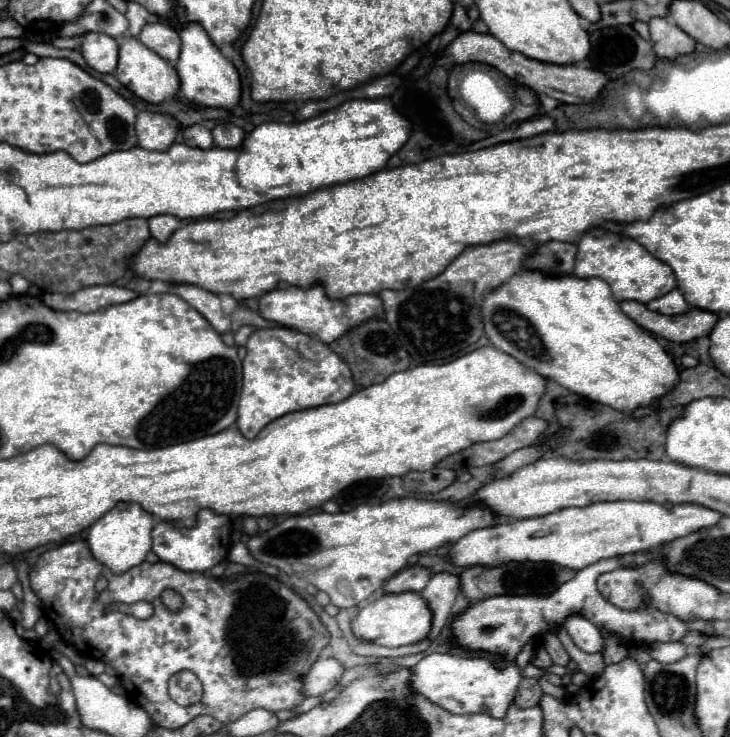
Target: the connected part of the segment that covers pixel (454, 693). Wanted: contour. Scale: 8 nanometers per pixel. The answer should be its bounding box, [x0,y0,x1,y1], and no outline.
[410,654,522,718]

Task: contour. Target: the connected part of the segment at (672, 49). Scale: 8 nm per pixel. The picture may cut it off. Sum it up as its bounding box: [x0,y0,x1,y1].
[648,18,696,58]

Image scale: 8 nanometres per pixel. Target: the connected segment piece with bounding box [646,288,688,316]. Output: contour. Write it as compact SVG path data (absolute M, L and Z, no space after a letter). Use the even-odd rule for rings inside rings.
M676 288L672 292L668 292L666 296L660 296L652 302L646 304L650 310L654 312L660 312L660 314L666 314L666 316L674 316L674 314L684 314L688 312L688 304L684 300L684 294Z

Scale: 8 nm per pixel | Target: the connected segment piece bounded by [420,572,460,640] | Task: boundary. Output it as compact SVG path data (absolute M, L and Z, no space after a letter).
M438 572L438 574L434 574L430 578L430 582L426 584L424 592L420 592L428 600L430 610L434 612L432 632L428 636L430 640L434 640L440 634L440 630L444 628L458 592L460 592L460 578L454 576L454 574L450 574L450 572Z

